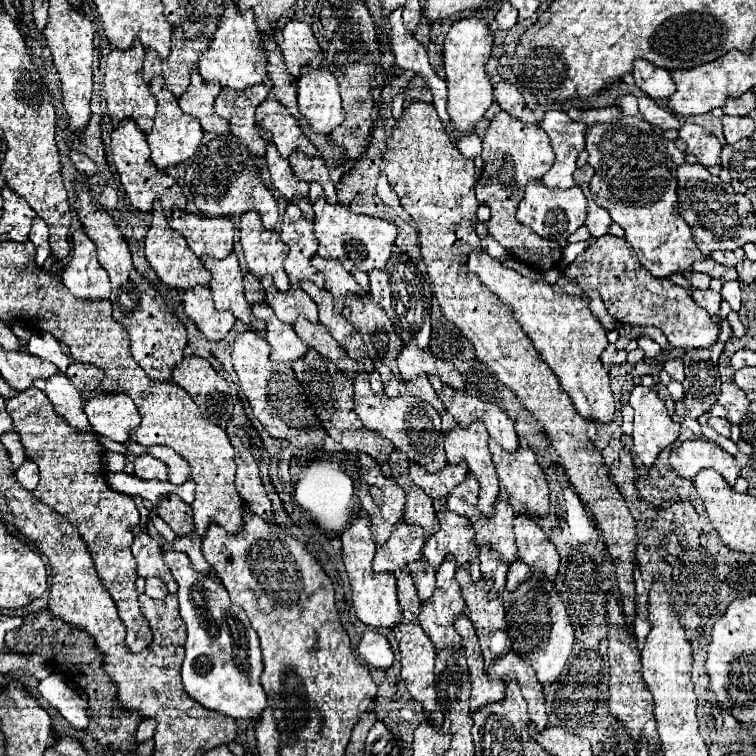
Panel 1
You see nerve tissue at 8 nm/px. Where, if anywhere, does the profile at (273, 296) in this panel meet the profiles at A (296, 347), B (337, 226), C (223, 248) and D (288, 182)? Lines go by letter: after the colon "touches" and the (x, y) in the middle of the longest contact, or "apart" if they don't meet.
A: touches (276, 315)
B: apart
C: apart
D: apart

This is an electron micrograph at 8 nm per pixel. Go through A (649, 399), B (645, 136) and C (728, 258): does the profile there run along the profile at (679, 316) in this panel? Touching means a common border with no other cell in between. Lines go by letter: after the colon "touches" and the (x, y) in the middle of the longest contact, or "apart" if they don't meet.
A: apart
B: touches (639, 260)
C: apart

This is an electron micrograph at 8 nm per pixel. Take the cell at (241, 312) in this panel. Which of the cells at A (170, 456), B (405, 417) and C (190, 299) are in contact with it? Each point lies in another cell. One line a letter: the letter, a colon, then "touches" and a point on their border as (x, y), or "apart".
A: apart
B: apart
C: touches (220, 309)

